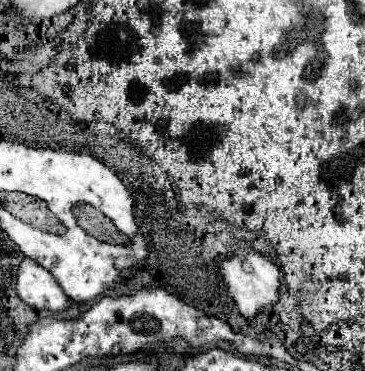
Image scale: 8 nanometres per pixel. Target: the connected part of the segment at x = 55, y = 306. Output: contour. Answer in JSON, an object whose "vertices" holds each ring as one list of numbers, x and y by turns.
{"vertices":[[22,258,16,274,16,290,18,296,38,308,46,308,52,312,60,312,68,306,68,296,56,284,56,280,46,272,36,260]]}

